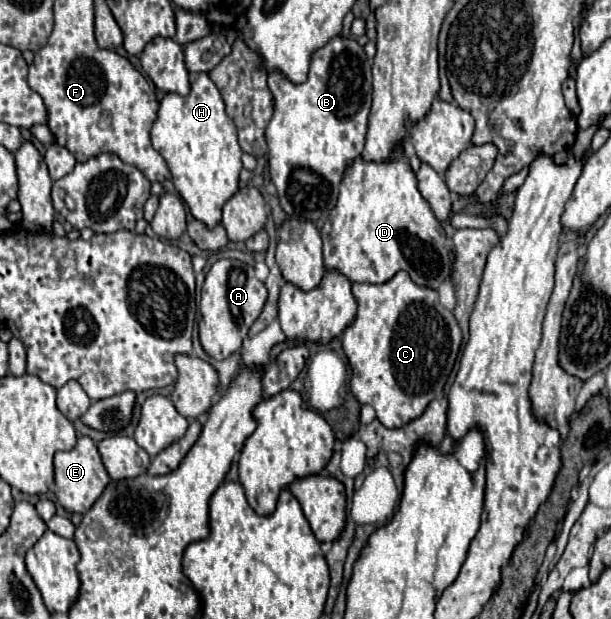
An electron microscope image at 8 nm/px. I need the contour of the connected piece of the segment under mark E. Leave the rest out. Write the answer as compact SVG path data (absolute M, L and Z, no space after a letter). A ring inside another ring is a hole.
M79 437L71 451L59 451L55 455L55 497L69 513L87 513L91 505L99 499L99 493L107 487L109 473L101 461L97 445L89 437Z

